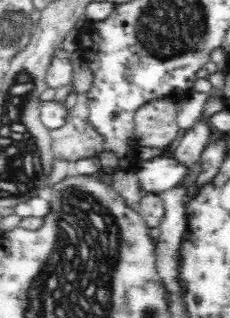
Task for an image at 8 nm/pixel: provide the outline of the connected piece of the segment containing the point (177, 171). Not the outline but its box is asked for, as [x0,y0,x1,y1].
[135,156,189,194]

